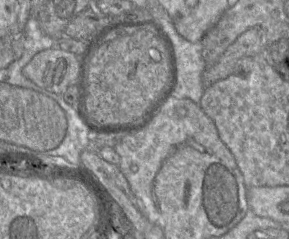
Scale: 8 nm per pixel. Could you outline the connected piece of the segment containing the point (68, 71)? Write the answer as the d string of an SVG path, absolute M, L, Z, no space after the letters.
M57 46L42 50L24 66L23 75L37 86L62 95L70 85L78 85L79 54Z

